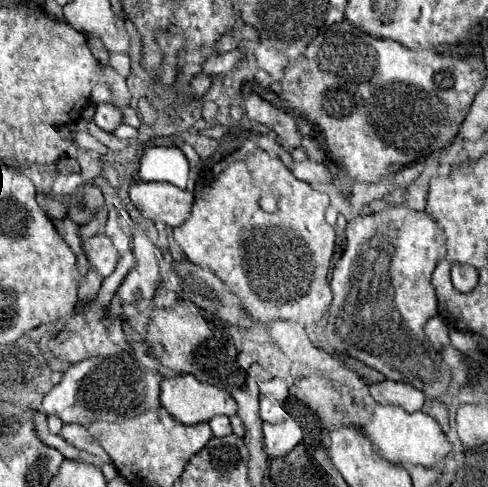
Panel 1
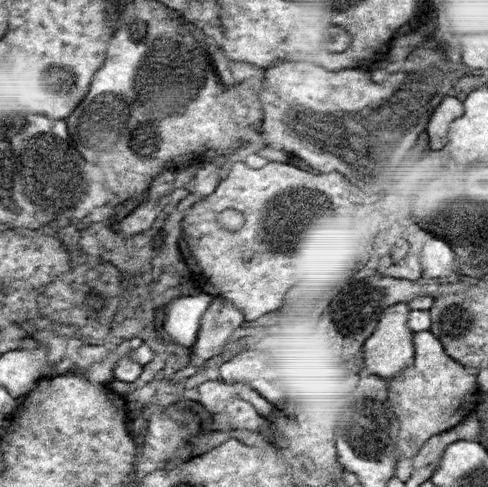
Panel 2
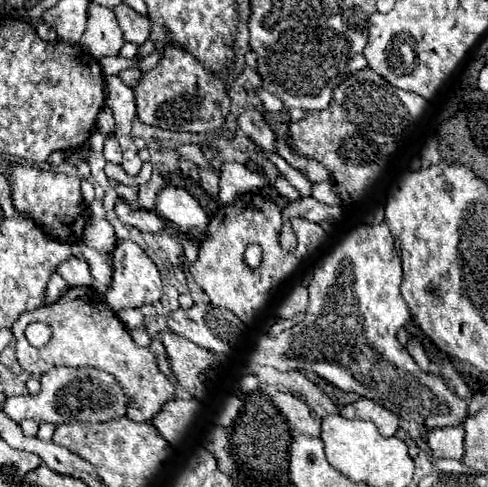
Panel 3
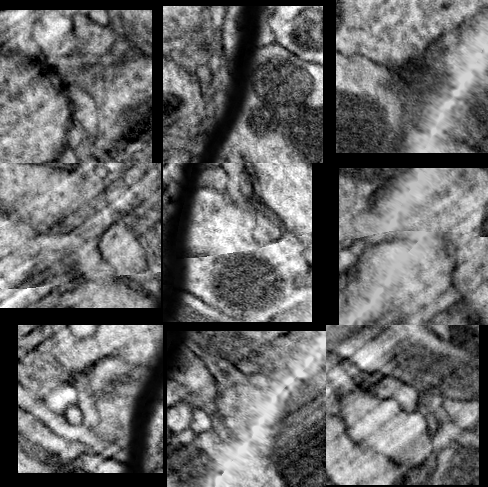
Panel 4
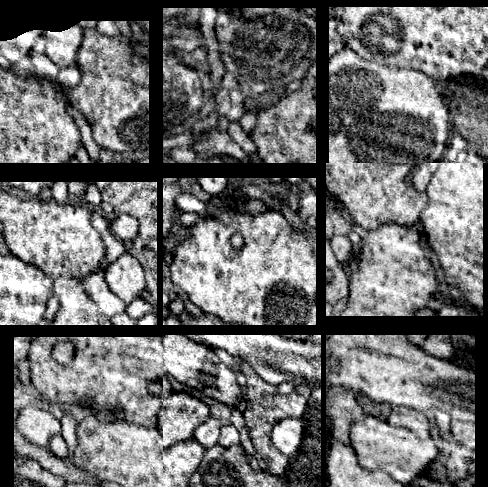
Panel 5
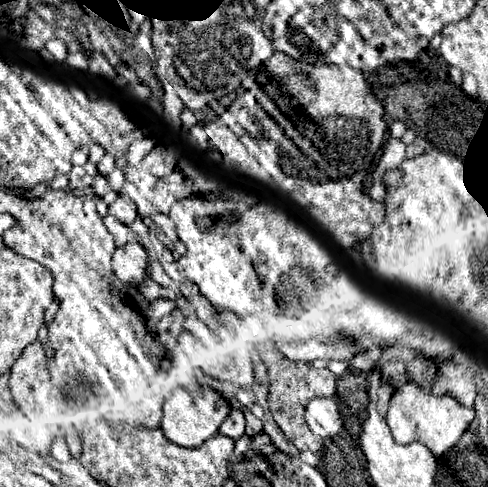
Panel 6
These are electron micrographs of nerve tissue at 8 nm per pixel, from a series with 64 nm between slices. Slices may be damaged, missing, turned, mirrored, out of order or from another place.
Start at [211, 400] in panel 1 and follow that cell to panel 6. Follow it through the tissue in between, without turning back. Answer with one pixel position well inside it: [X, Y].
[190, 419]

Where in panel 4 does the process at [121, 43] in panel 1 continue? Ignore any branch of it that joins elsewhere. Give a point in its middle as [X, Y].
[54, 30]

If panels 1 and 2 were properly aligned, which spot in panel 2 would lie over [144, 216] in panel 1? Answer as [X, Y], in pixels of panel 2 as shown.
[230, 347]

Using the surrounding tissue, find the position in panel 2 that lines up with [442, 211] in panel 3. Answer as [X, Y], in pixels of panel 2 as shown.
[263, 10]

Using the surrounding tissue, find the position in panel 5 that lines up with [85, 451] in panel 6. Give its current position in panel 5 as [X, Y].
[78, 444]

